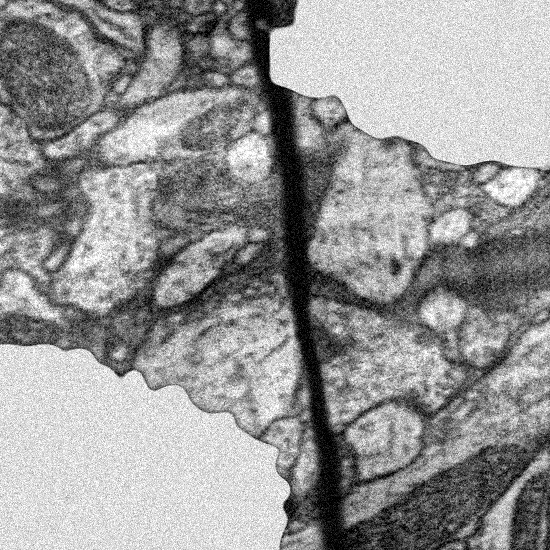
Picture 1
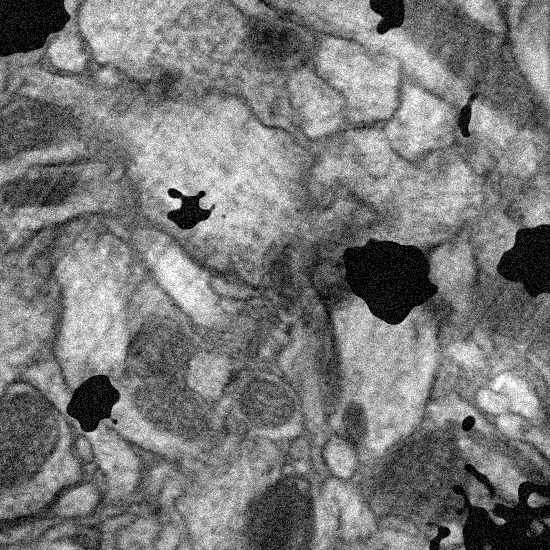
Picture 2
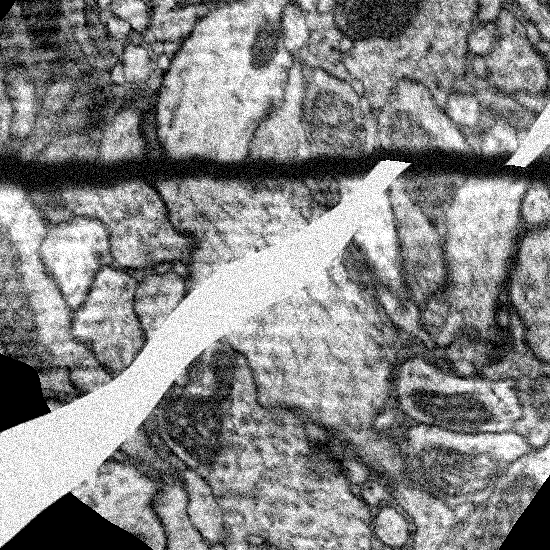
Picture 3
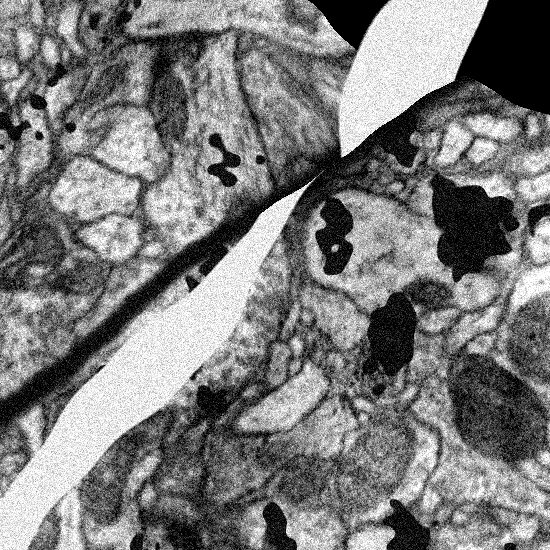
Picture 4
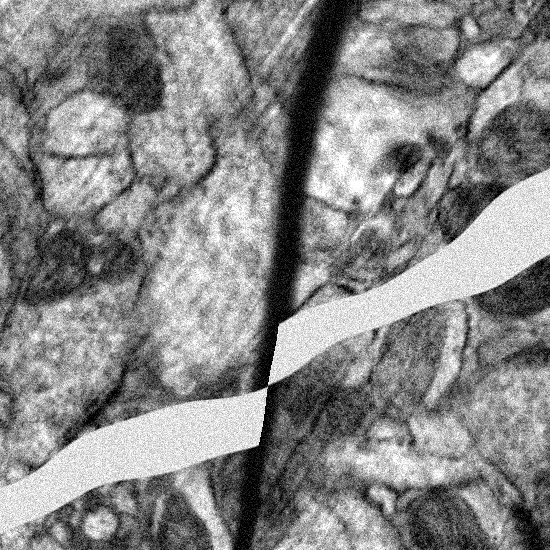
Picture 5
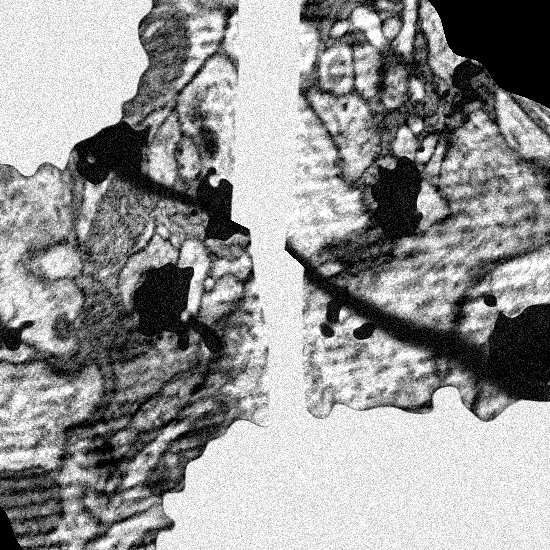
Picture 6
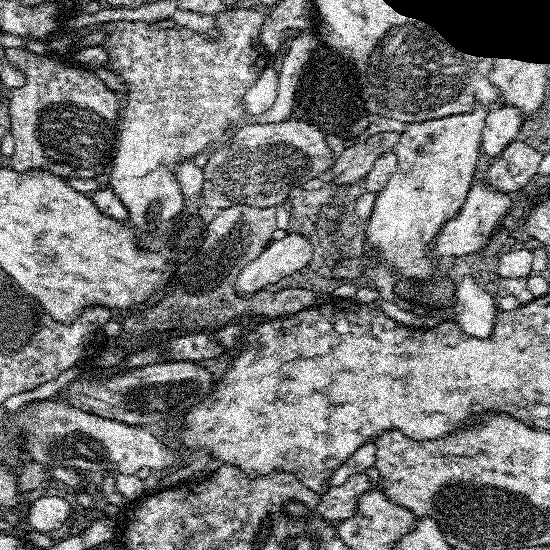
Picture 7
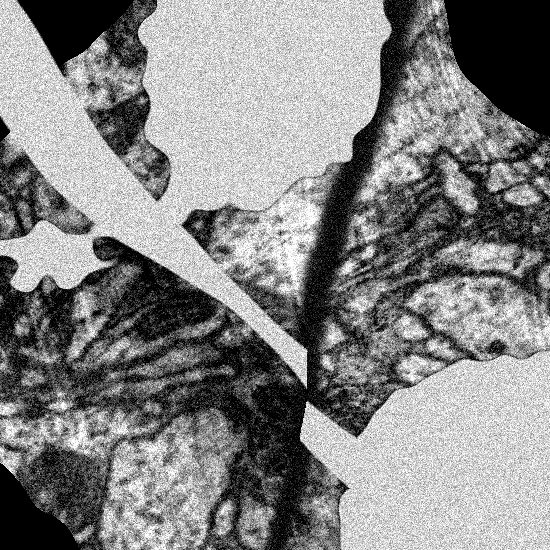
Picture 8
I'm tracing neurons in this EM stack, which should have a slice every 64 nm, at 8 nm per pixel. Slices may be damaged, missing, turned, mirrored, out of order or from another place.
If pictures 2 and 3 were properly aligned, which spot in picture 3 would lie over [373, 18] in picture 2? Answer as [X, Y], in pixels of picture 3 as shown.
[72, 373]

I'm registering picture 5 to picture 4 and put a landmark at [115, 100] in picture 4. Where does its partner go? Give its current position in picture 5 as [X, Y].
[67, 94]

